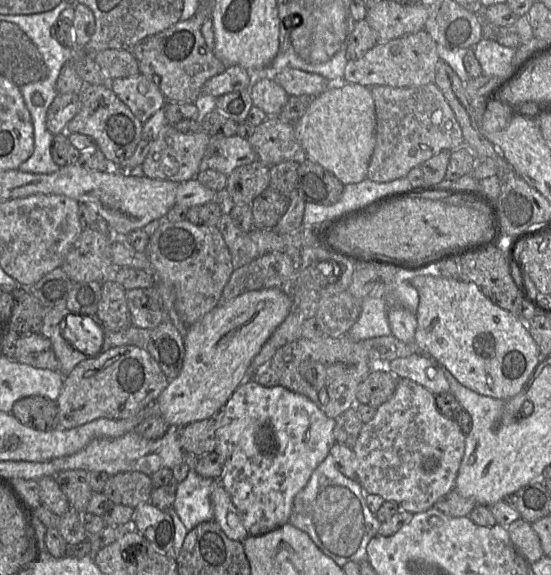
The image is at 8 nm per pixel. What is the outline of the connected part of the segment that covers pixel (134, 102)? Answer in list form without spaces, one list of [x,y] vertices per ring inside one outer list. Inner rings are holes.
[[[143,74],[112,79],[109,86],[143,124],[167,102],[159,86]]]

